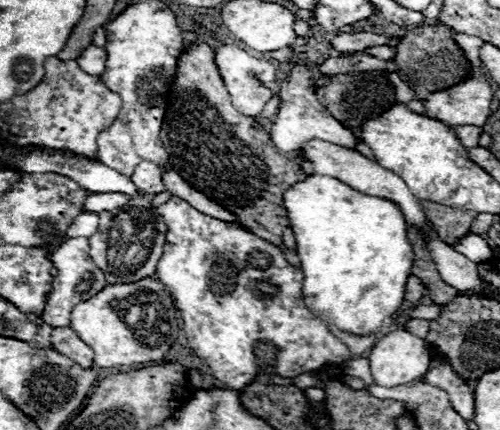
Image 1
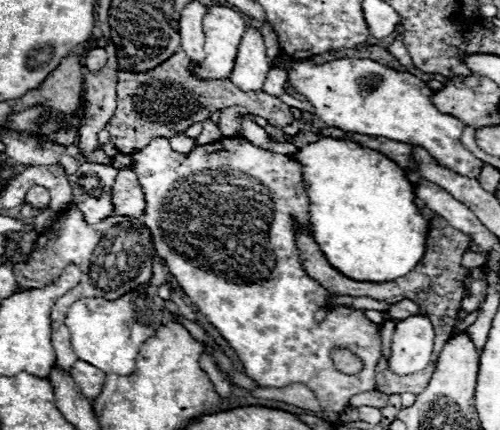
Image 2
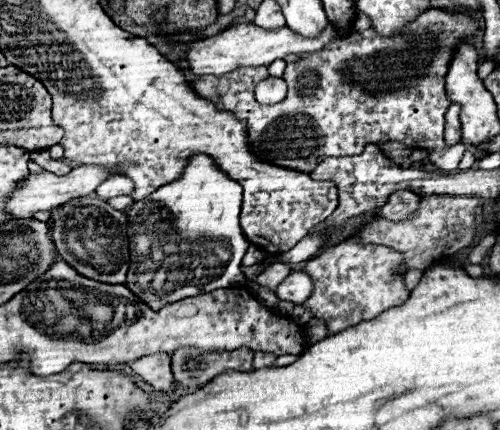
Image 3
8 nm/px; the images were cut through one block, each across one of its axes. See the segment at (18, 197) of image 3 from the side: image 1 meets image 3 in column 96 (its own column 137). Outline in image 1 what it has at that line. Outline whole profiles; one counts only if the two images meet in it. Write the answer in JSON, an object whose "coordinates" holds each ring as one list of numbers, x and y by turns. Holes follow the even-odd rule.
{"coordinates":[[140,162,130,178,142,194,160,194,166,190,166,186,162,182,162,172,152,162]]}

